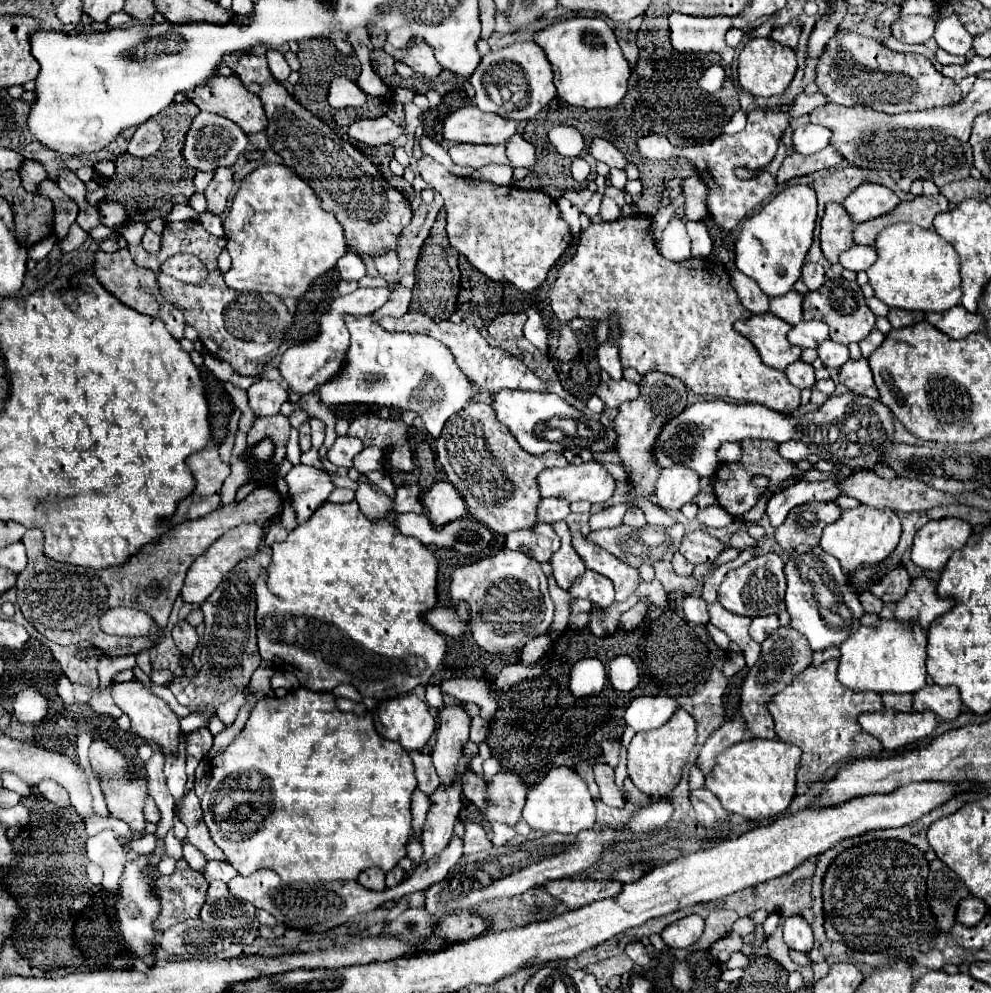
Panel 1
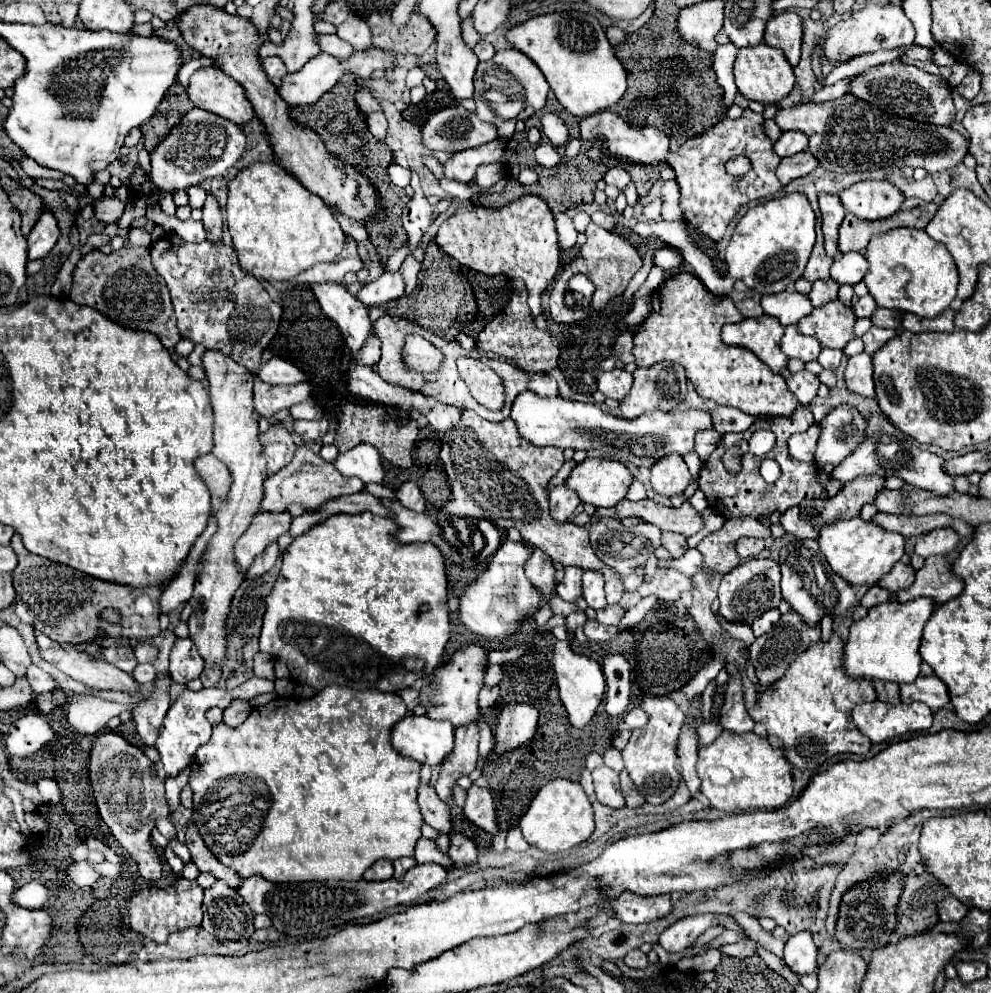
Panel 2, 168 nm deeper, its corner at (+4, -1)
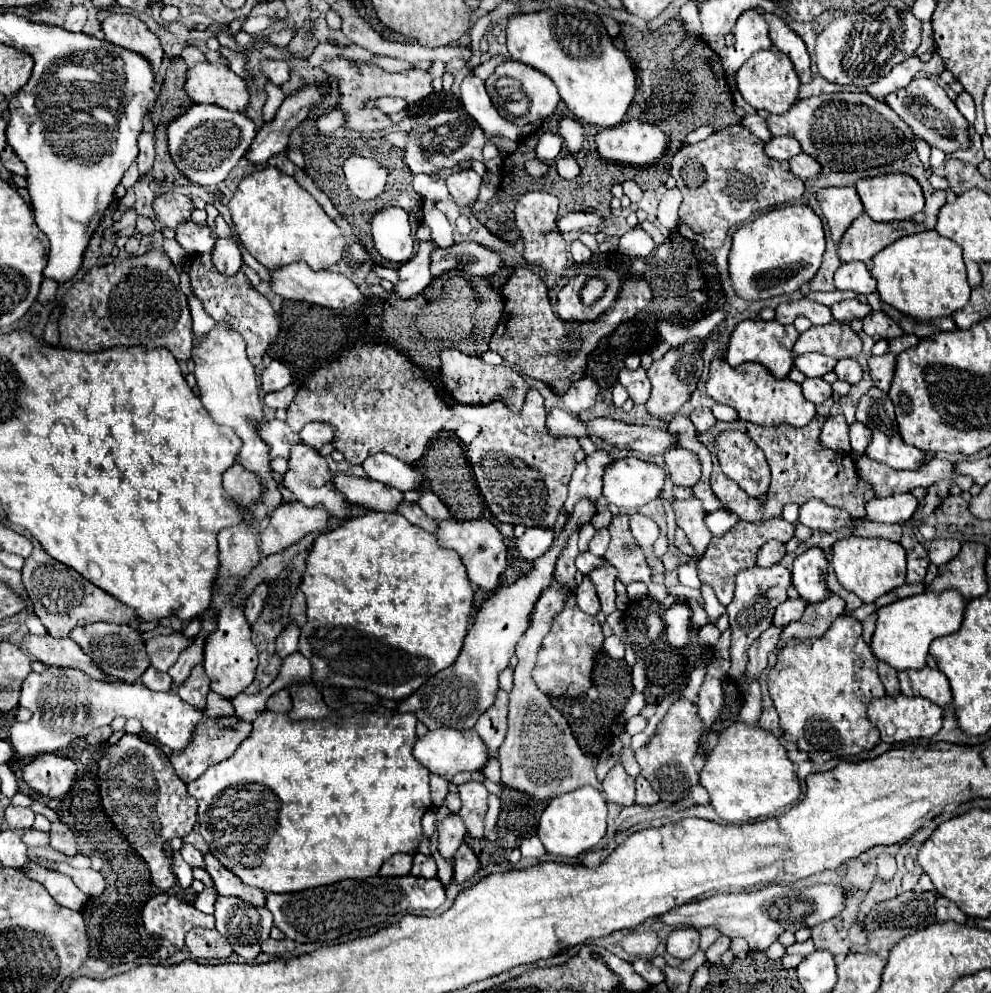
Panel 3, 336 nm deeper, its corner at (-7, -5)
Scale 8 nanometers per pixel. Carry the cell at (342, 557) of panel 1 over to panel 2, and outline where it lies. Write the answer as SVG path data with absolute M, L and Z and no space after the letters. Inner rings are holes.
M360 512L360 514L336 514L330 516L328 520L320 522L314 526L310 532L298 536L288 552L284 554L284 564L280 570L280 576L274 584L272 594L266 600L266 614L264 614L264 624L262 624L262 634L260 634L260 650L272 654L278 660L284 660L288 664L292 680L298 684L310 684L312 688L326 688L330 684L342 684L354 690L366 690L366 688L376 688L382 692L400 692L408 686L412 686L422 678L428 678L434 668L440 664L440 658L444 654L446 642L450 638L450 618L448 618L448 580L446 580L446 564L442 552L434 544L402 544L394 538L398 532L396 522L392 518L376 516L372 512ZM402 674L404 680L384 680L384 678L394 678Z

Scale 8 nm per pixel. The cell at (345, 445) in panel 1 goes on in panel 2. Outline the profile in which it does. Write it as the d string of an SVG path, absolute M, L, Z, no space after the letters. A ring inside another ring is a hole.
M362 444L356 450L338 454L334 466L342 470L344 476L356 476L362 482L382 482L384 480L384 466L378 450L374 446Z

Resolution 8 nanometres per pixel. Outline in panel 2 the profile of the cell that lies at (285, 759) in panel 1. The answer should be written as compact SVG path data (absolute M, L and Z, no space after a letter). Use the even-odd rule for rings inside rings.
M326 686L310 700L278 698L266 706L258 706L248 714L248 718L238 728L230 728L226 724L214 726L212 738L198 748L196 758L190 764L190 778L188 778L188 786L192 788L194 794L192 820L198 826L204 844L224 866L236 870L242 878L260 874L270 882L310 882L310 880L330 880L330 878L360 880L366 868L370 868L376 860L382 858L396 860L402 856L414 856L414 844L422 836L420 828L424 824L420 806L416 802L418 786L420 786L420 776L418 776L420 764L412 758L398 754L390 746L390 730L406 714L408 714L406 704L398 694L386 694L380 690L350 690L346 686ZM230 786L238 786L238 790L234 790L234 794L238 794L238 814L246 818L242 826L234 826L234 822L230 822Z

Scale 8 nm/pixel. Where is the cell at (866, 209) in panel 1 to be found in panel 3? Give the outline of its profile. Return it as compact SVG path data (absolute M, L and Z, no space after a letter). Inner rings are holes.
M907 174L865 178L855 184L865 212L873 220L907 220L923 210L921 186Z

